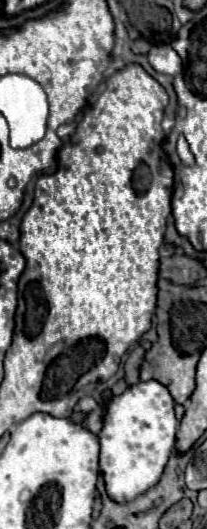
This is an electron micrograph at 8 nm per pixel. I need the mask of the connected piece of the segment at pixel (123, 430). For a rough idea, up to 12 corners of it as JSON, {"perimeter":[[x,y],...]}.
{"perimeter":[[139,381],[107,405],[99,469],[113,503],[161,481],[179,425]]}

